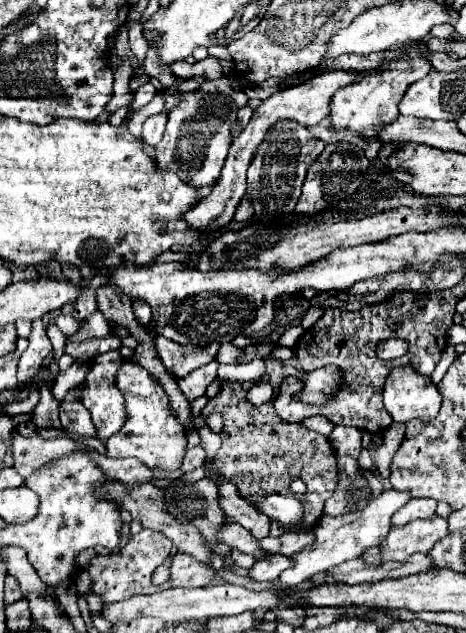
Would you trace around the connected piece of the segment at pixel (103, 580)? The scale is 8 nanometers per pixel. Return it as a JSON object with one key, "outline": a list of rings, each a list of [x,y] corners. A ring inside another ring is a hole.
{"outline":[[[141,530],[117,554],[111,552],[109,556],[93,558],[87,568],[93,578],[93,584],[91,584],[93,592],[99,594],[103,602],[117,602],[135,594],[151,594],[153,592],[151,574],[171,554],[171,546],[173,546],[171,540],[161,532]]]}

